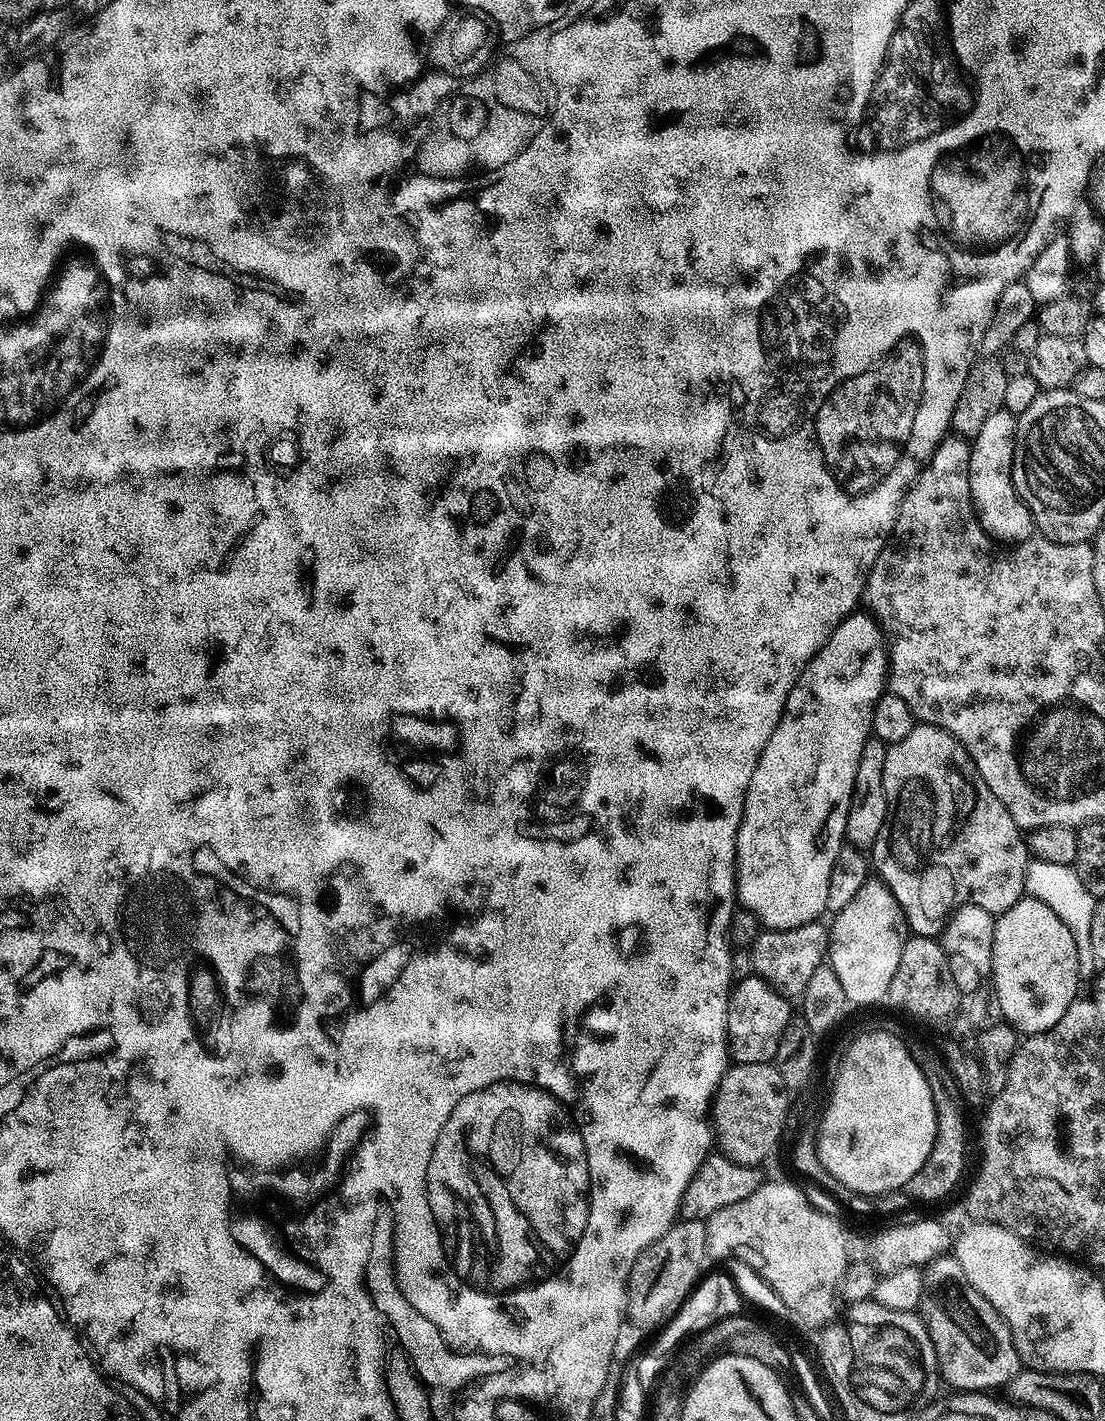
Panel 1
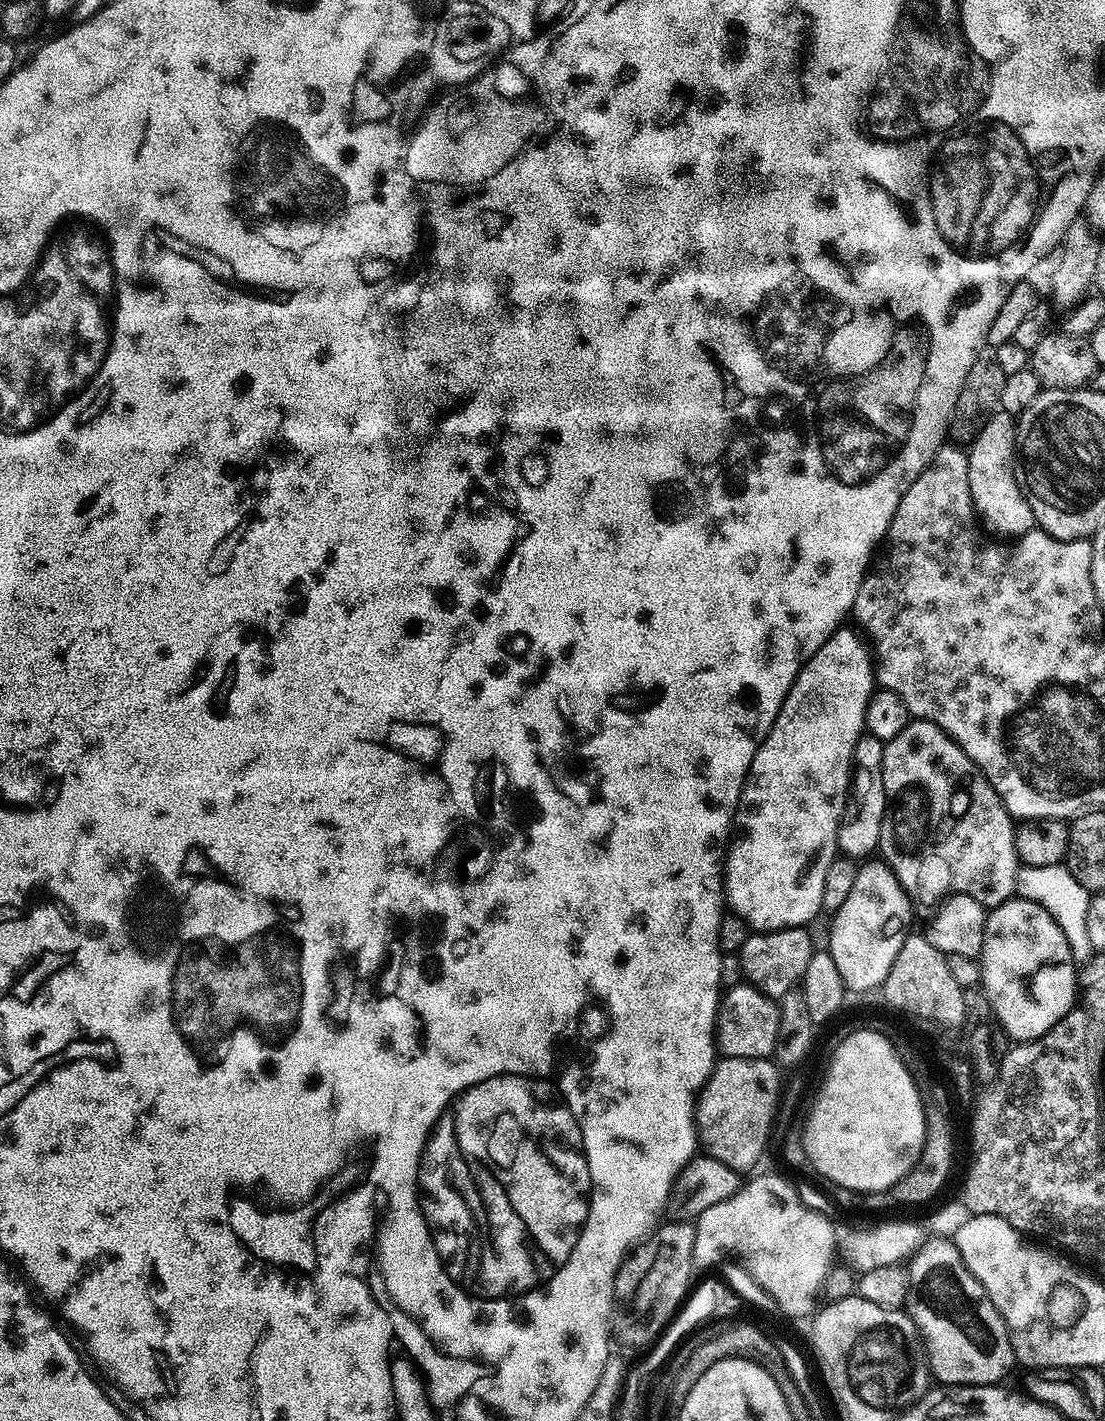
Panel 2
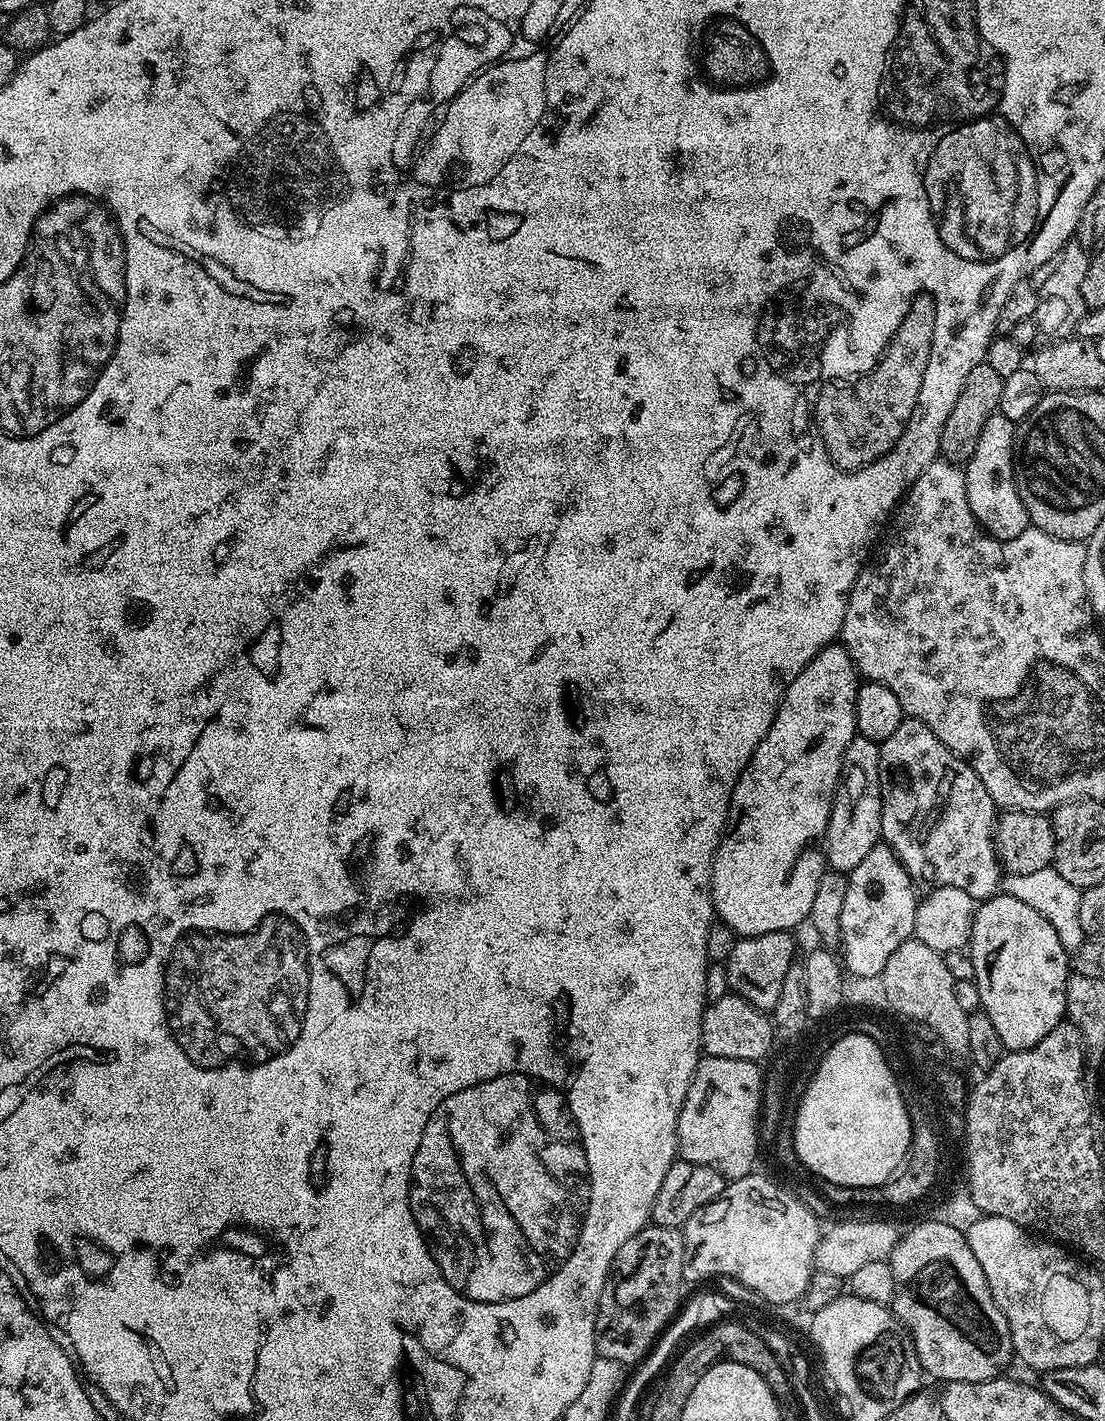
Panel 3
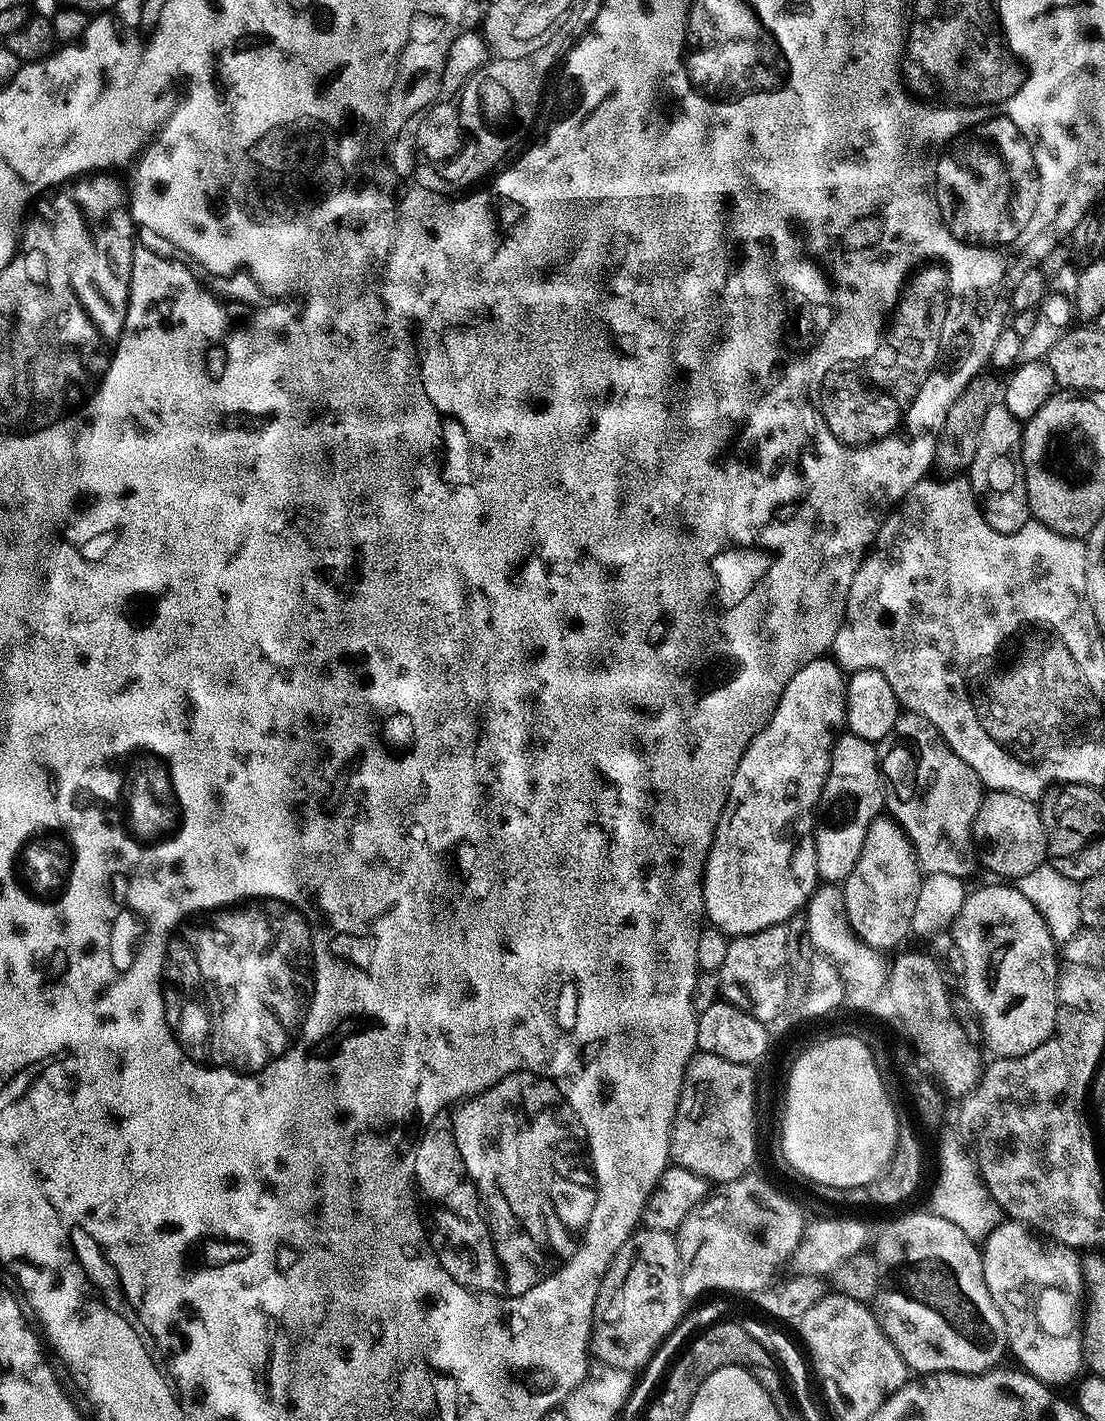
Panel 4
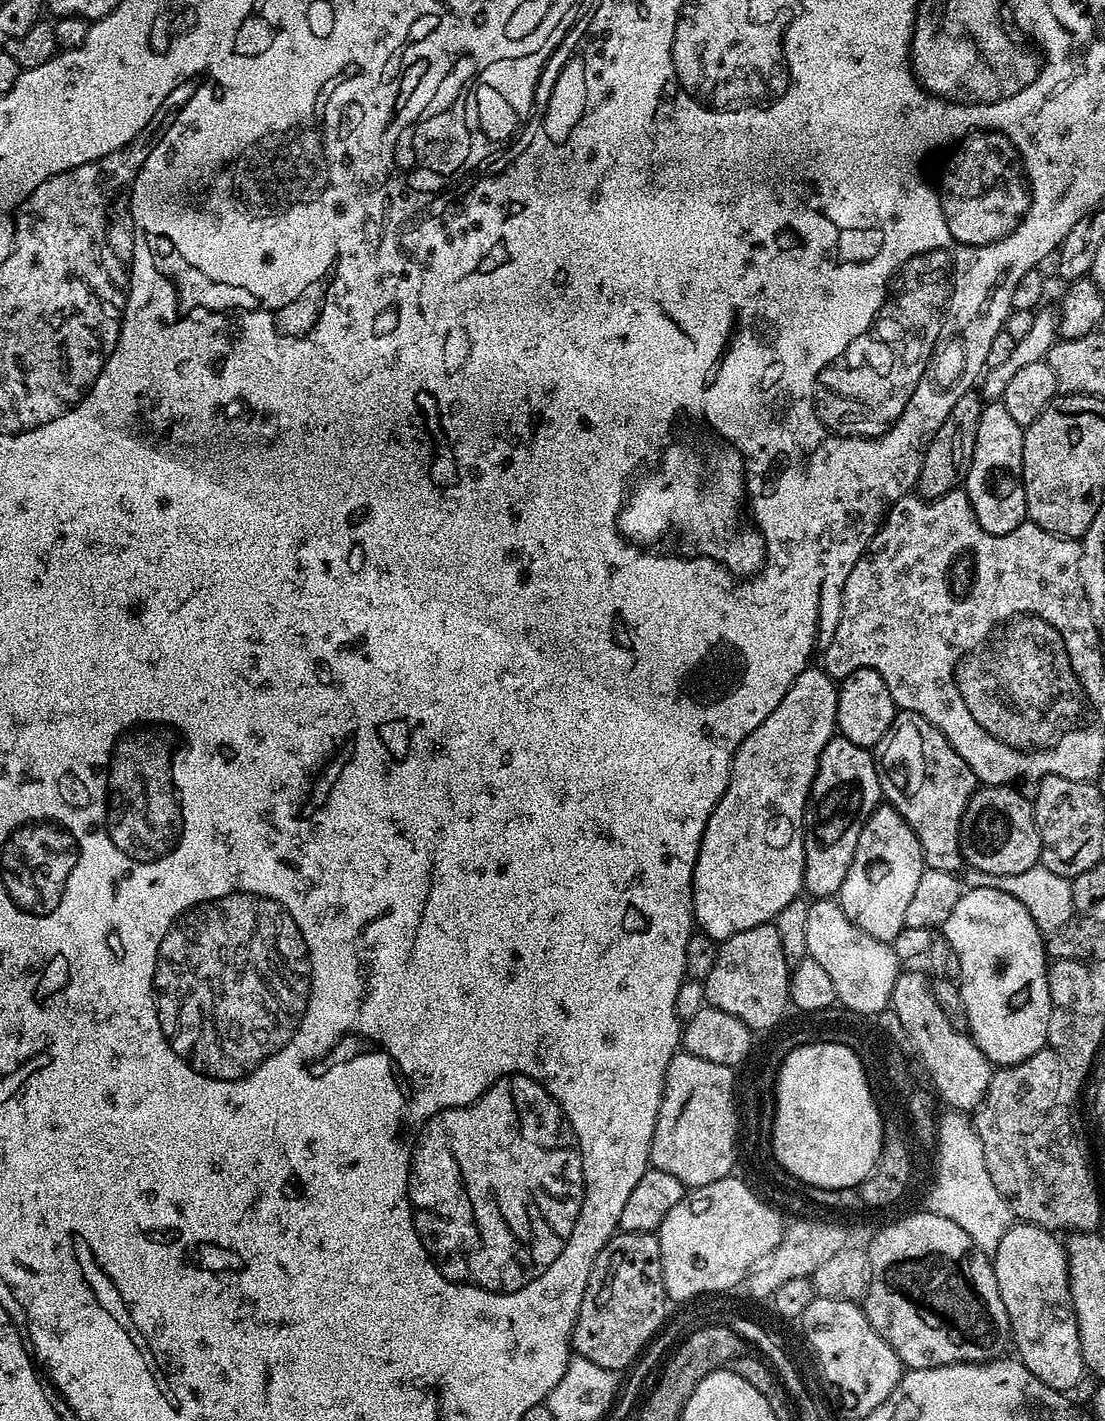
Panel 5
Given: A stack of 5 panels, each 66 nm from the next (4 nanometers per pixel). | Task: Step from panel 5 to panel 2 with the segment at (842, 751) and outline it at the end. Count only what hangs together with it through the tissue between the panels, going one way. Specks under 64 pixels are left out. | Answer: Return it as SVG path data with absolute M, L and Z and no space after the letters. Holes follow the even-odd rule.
M862 735L852 755L852 783L848 790L848 805L838 826L837 849L848 858L868 858L879 849L882 822L888 810L888 795L882 782L882 758L885 741ZM872 852L872 853L871 853ZM864 856L864 857L860 857Z

